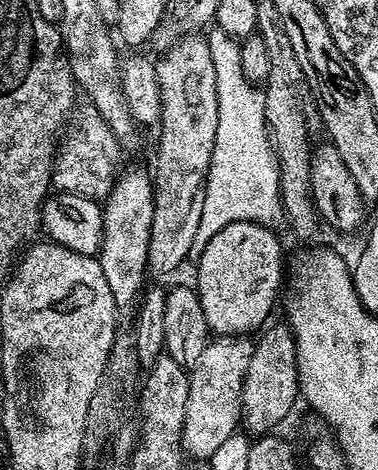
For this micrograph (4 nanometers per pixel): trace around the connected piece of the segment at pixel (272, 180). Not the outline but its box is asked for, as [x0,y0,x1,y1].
[196,27,285,243]

